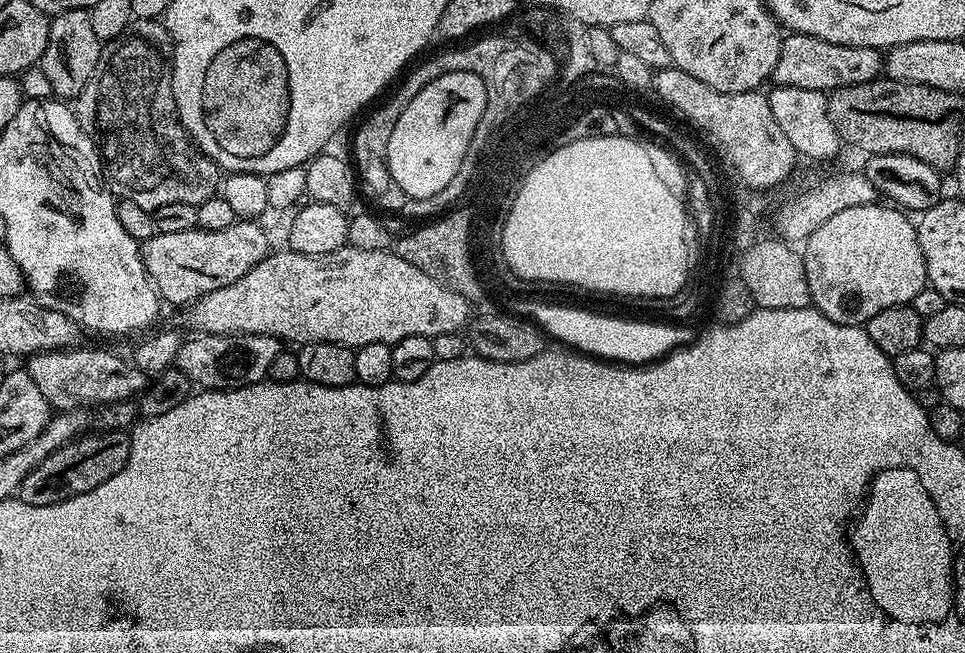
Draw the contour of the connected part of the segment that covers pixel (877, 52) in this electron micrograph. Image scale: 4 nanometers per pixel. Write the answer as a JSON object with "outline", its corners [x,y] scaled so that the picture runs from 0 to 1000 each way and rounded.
{"outline":[[[823,49],[813,54],[810,77],[806,83],[806,101],[802,101],[800,109],[800,123],[810,132],[831,132],[831,138],[861,144],[866,135],[907,123],[913,110],[914,80],[911,74],[868,70],[839,52]]]}

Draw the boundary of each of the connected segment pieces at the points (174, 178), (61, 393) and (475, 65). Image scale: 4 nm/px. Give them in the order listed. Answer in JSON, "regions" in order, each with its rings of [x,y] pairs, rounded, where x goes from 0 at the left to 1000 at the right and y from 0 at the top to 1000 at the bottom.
{"regions":[[[[138,29],[137,35],[133,38],[132,46],[130,46],[125,55],[111,63],[111,66],[105,72],[102,101],[97,107],[93,126],[77,153],[79,185],[83,188],[85,199],[99,221],[99,230],[104,234],[106,270],[117,302],[125,306],[134,306],[135,309],[143,309],[143,315],[147,315],[154,322],[163,319],[164,315],[173,315],[175,309],[193,309],[194,312],[206,315],[209,309],[217,306],[219,300],[225,299],[226,289],[230,280],[229,259],[225,257],[224,250],[222,250],[208,227],[203,224],[187,185],[187,176],[182,167],[182,158],[180,156],[180,138],[178,136],[178,69],[179,64],[176,58],[176,52],[170,44],[169,35],[167,35],[165,29]]],[[[87,531],[61,533],[58,539],[40,539],[38,545],[28,547],[27,567],[31,579],[35,579],[39,597],[44,597],[44,609],[48,609],[55,626],[94,626],[123,613],[136,613],[154,593],[155,582],[151,571],[130,547],[128,553],[120,539]]],[[[501,55],[493,58],[498,58],[498,61],[490,60],[485,64],[490,64],[490,67],[468,70],[465,80],[456,80],[453,86],[446,87],[440,98],[432,96],[422,112],[424,116],[420,115],[413,124],[415,136],[391,172],[382,170],[376,179],[378,184],[374,187],[373,198],[370,199],[369,210],[365,214],[366,240],[364,239],[364,243],[367,247],[372,292],[375,296],[376,305],[378,300],[387,312],[387,315],[384,314],[387,320],[395,319],[395,322],[390,320],[395,326],[411,325],[415,328],[418,326],[420,312],[425,305],[417,291],[417,285],[412,285],[412,279],[408,279],[408,266],[404,266],[402,213],[408,199],[408,187],[412,187],[417,168],[421,168],[421,162],[425,162],[425,156],[429,156],[433,138],[437,138],[446,126],[450,126],[450,119],[467,110],[495,113],[502,121],[504,138],[510,135],[510,153],[514,153],[514,159],[526,159],[526,153],[539,153],[539,147],[547,147],[547,141],[558,141],[555,135],[565,139],[569,133],[568,127],[572,123],[569,86],[571,81],[567,72],[555,67],[554,60],[551,58],[534,61],[531,55]]]]}

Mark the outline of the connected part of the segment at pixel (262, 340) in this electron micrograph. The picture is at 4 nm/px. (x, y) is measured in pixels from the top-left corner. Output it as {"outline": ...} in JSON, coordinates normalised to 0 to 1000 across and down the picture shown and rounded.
{"outline":[[[241,508],[239,515],[234,511],[199,511],[196,516],[196,521],[194,516],[188,525],[180,560],[196,580],[199,591],[207,597],[235,600],[238,594],[254,594],[260,588],[268,588],[277,577],[284,548],[287,548],[292,538],[291,521],[276,511]]]}

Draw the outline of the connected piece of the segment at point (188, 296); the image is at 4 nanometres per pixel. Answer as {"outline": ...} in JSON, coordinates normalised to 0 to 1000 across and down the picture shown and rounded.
{"outline":[[[249,334],[234,346],[234,352],[213,352],[204,346],[189,352],[189,358],[163,355],[148,369],[145,392],[167,461],[171,467],[194,469],[222,444],[238,438],[238,432],[247,432],[251,420],[263,413],[267,401],[280,391],[278,361],[265,343],[268,342]]]}

